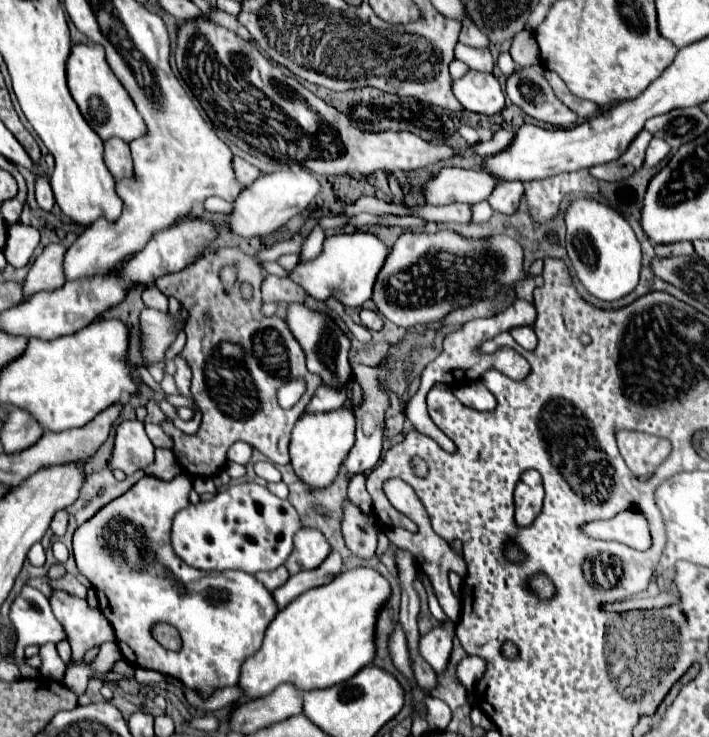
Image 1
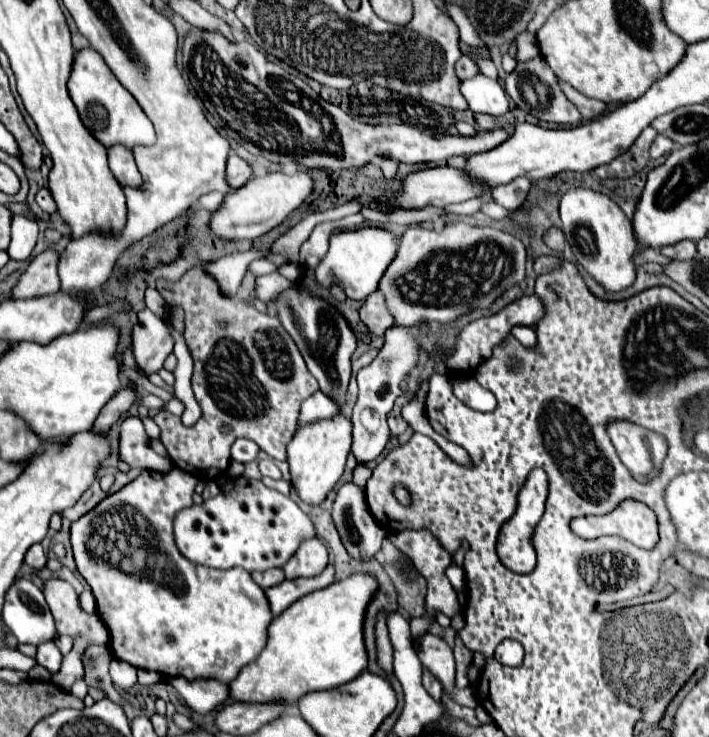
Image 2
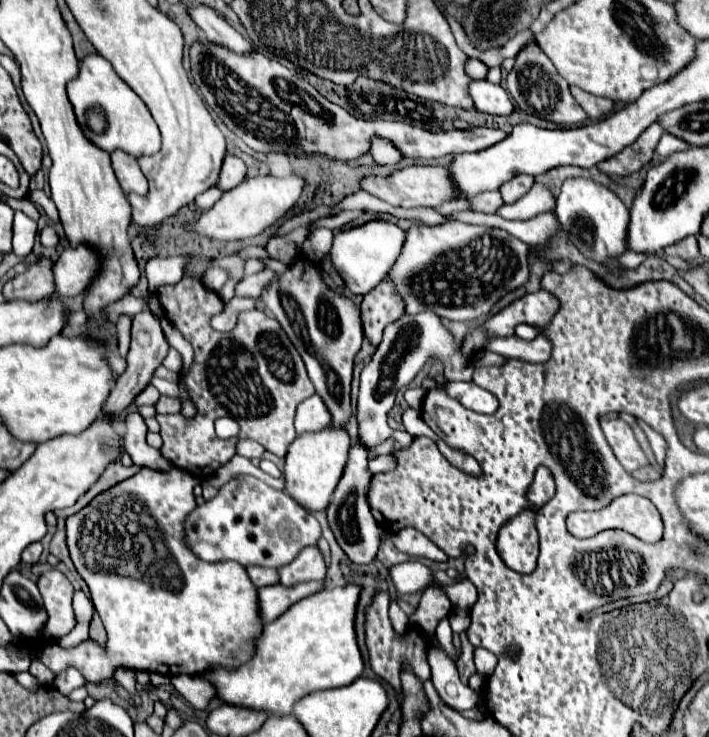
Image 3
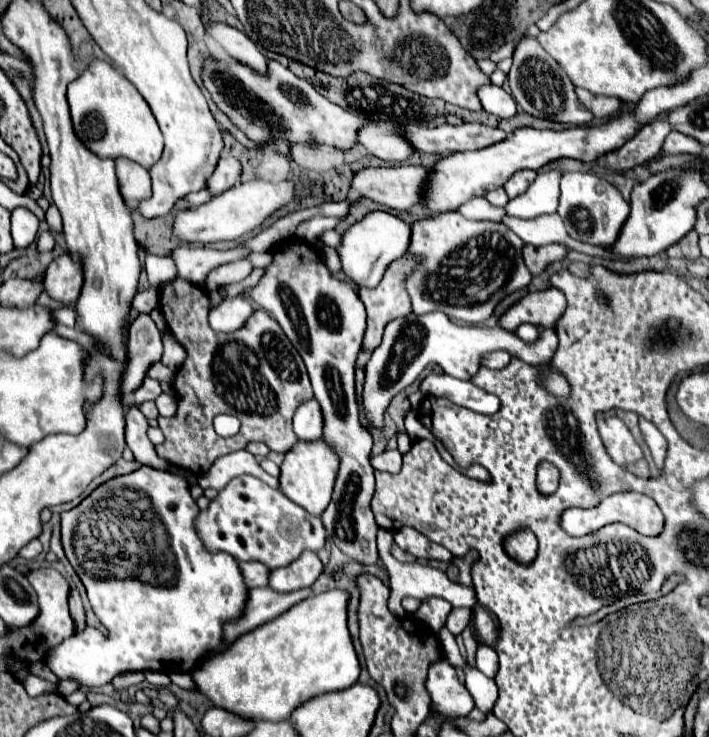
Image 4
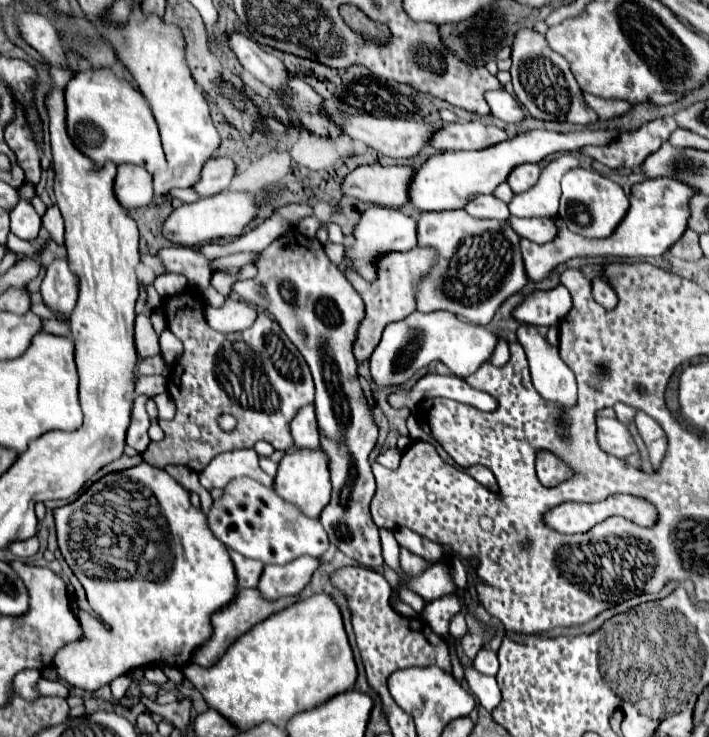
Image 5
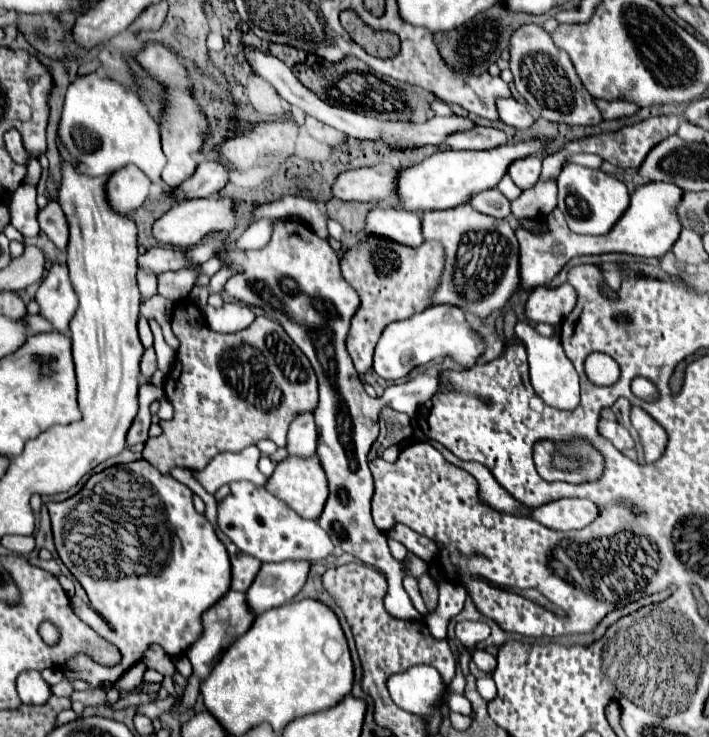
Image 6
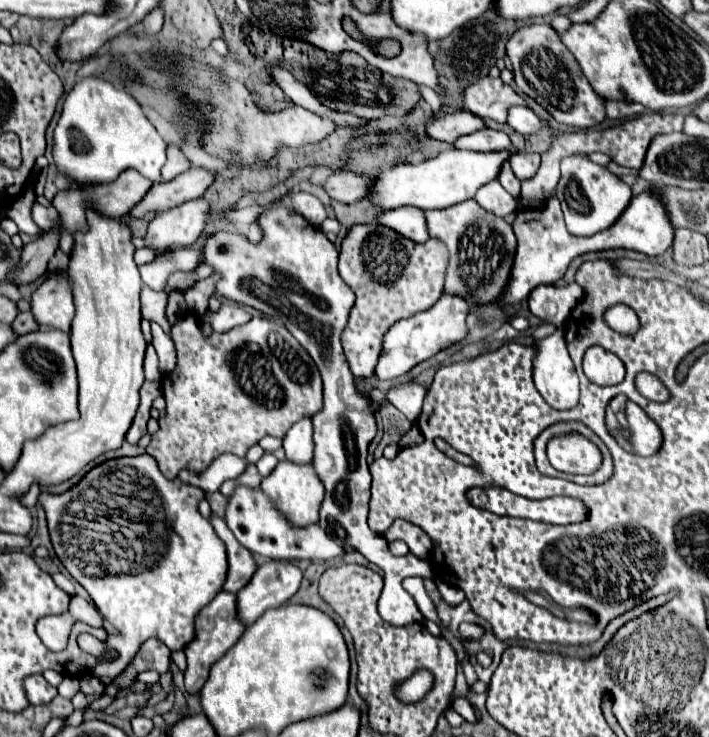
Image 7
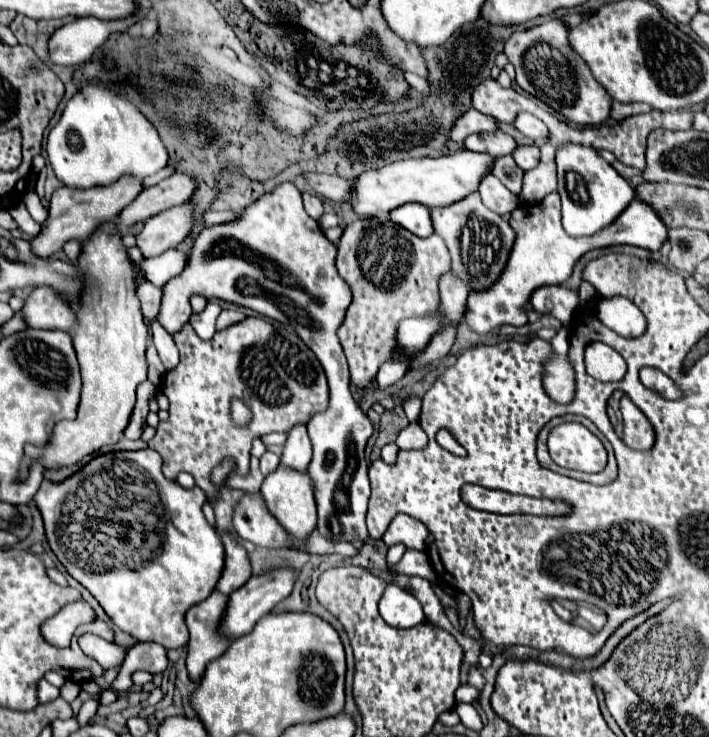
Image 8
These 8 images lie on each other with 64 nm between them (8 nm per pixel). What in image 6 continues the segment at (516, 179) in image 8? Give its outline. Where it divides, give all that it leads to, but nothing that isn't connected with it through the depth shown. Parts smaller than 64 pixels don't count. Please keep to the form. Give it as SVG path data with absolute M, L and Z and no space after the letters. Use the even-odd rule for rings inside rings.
M504 174L504 178L500 180L498 188L500 188L500 192L502 192L508 200L516 200L516 198L522 194L522 190L516 188L516 184L512 184L512 178L510 178L508 174Z

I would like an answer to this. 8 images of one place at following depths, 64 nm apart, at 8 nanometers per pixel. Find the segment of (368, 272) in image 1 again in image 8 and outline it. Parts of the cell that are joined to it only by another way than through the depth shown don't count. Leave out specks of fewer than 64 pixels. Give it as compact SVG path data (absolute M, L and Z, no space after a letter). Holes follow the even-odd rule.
M404 204L390 212L390 218L412 234L426 238L432 234L432 220L428 212L430 208L424 208L424 204Z

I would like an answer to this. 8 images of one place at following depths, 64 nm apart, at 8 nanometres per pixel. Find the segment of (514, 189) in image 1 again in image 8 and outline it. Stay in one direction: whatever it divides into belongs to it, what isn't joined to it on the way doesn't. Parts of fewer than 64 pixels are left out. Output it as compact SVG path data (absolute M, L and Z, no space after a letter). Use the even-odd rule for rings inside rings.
M518 146L512 156L514 156L516 164L526 172L526 170L532 170L532 168L538 166L538 162L540 162L540 148L538 146Z

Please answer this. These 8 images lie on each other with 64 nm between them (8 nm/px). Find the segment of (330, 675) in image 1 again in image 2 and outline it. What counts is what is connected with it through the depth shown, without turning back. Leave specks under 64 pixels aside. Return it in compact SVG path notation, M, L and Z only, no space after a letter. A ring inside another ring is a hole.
M352 574L320 592L312 592L268 626L268 640L260 656L244 666L228 684L230 698L250 704L280 702L292 706L300 696L314 690L328 690L360 676L366 670L366 650L362 640L362 620L378 582L370 574Z

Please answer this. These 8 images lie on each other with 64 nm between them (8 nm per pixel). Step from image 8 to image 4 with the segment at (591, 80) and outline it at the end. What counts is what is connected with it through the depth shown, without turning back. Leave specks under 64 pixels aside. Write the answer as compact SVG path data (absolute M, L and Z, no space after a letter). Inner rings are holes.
M522 36L518 40L516 50L514 50L514 64L508 74L508 82L510 82L514 100L530 116L564 122L564 124L576 124L576 126L590 124L594 118L592 112L588 112L580 104L574 84L568 78L568 74L560 68L560 64L556 64L556 60L552 60L552 56L548 56L548 52L544 52L542 44L532 36Z

